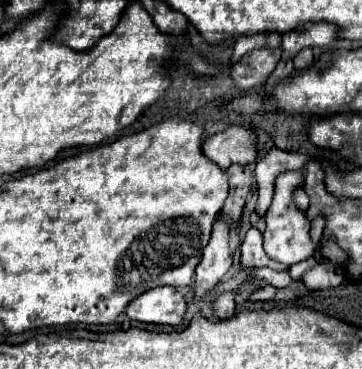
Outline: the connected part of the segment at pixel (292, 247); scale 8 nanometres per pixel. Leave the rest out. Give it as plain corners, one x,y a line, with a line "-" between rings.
289,171
277,177
275,181
275,197
271,207
267,209
265,216
266,228
263,233
263,247
269,258
279,261
279,263
299,263
307,259
307,255
313,255
313,243
309,237
309,221
305,219
303,211
299,211
293,201
291,193
295,187
301,185
301,173
299,171

